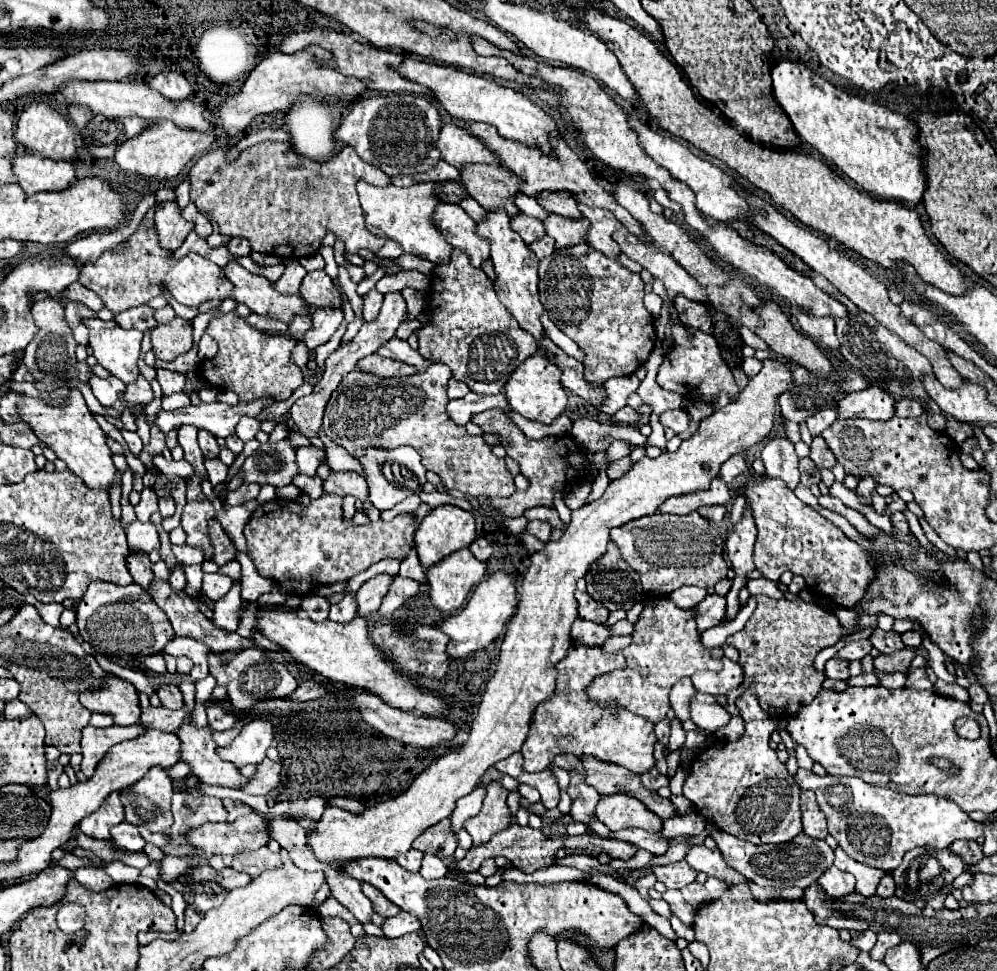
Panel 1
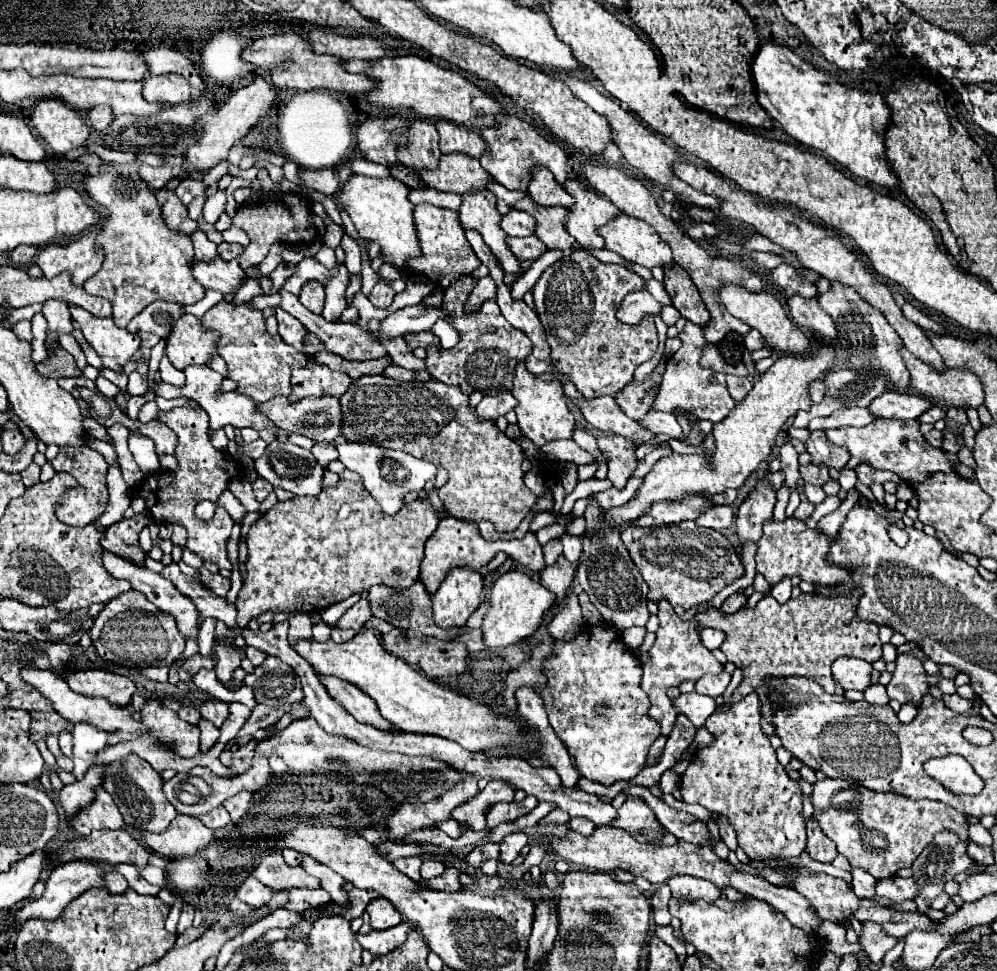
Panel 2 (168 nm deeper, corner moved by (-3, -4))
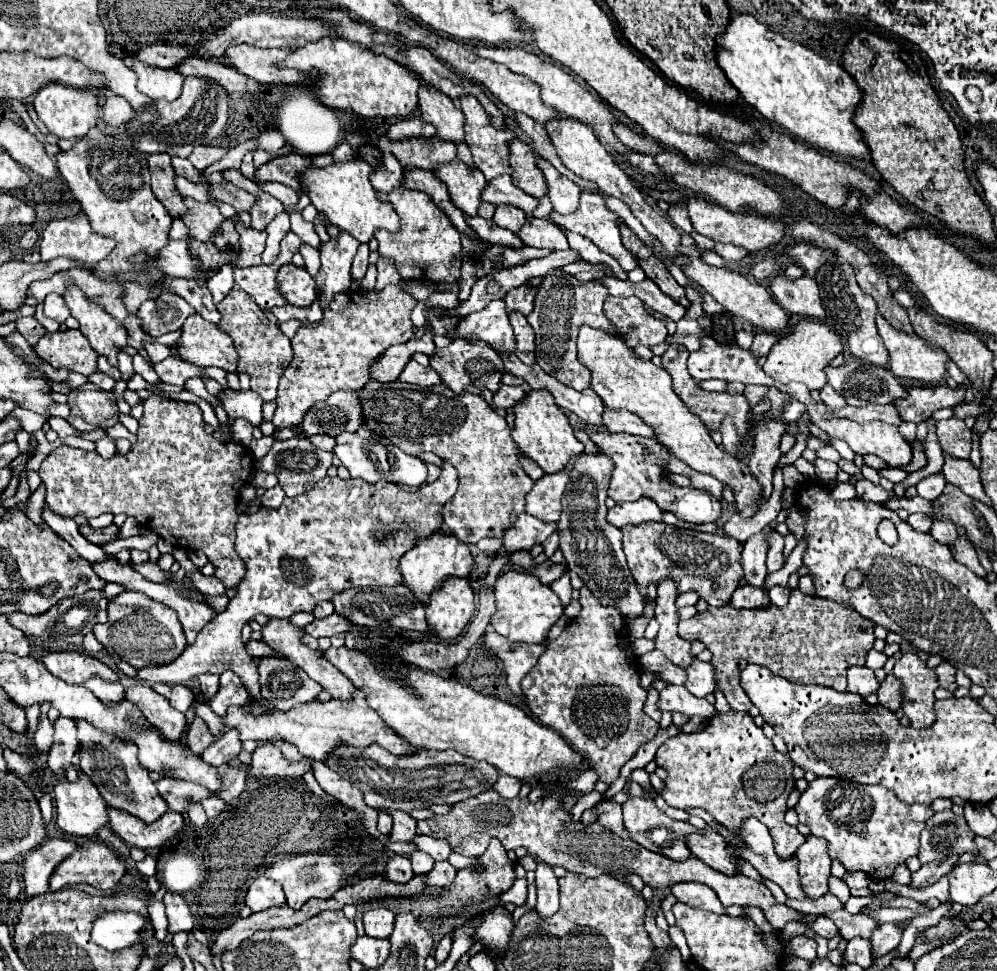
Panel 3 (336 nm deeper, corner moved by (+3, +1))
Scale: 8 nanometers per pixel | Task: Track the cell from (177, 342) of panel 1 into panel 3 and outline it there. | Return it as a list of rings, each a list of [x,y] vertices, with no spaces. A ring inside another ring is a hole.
[[[199,314],[185,320],[179,342],[179,354],[183,360],[201,368],[217,366],[225,372],[237,374],[237,350],[231,336],[219,326],[203,320]]]

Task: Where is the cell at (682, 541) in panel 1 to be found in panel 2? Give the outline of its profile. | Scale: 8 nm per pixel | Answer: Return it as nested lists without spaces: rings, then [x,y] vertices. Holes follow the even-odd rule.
[[[695,521],[655,527],[629,525],[621,531],[621,539],[649,585],[651,601],[667,599],[673,607],[681,605],[689,609],[713,599],[721,589],[743,575],[739,551],[731,545],[731,541],[723,533],[701,527]]]

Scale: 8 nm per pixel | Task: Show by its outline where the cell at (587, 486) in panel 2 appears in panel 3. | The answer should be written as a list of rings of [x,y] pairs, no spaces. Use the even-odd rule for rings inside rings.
[[[483,538],[476,546],[482,552],[488,553],[490,556],[495,556],[503,548],[503,543],[501,538]]]

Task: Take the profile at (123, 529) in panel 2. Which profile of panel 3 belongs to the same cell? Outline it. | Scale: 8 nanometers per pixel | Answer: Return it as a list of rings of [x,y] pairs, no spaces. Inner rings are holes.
[[[89,524],[81,526],[81,536],[85,536],[85,540],[89,540],[91,544],[105,544],[105,542],[111,542],[115,536],[117,536],[119,528],[117,526],[107,526],[107,528],[101,528],[101,530],[95,530],[91,528]]]

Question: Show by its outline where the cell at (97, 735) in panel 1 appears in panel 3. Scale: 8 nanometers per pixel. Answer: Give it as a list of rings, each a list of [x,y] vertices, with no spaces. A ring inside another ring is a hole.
[[[59,716],[53,722],[53,728],[55,728],[55,734],[53,734],[47,766],[53,774],[63,778],[63,766],[69,764],[73,754],[77,752],[77,726],[73,720]]]

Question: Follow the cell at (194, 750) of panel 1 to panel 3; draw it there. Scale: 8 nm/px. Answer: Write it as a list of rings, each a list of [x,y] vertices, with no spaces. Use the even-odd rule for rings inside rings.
[[[133,684],[127,688],[127,700],[131,704],[137,704],[141,708],[143,716],[155,726],[161,728],[163,734],[171,740],[179,740],[183,726],[185,726],[185,714],[177,712],[167,698],[159,696],[151,686],[147,684]]]

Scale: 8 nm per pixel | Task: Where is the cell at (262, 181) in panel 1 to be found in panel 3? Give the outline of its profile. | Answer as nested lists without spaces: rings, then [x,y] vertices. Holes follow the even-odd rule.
[[[237,222],[237,232],[241,236],[241,254],[237,266],[257,266],[261,264],[261,254],[265,250],[265,238],[267,232],[257,232],[253,228],[245,228],[241,222]]]

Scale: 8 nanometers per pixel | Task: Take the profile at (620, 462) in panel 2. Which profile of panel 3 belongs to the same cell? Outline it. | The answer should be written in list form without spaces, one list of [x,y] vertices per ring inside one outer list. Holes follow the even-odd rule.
[[[595,432],[591,434],[591,440],[599,446],[603,454],[607,454],[615,462],[611,486],[609,486],[609,498],[615,502],[627,502],[627,500],[639,500],[639,498],[651,498],[663,512],[675,514],[683,522],[691,524],[705,524],[715,522],[721,516],[721,502],[717,502],[707,490],[699,488],[679,488],[667,480],[667,458],[669,450],[661,446],[655,438],[641,438],[641,436],[629,436],[629,434],[613,434],[613,432]]]

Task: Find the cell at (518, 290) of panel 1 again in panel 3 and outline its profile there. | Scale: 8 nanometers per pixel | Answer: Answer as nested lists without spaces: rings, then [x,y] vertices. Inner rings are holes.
[[[457,158],[453,164],[439,164],[437,168],[433,168],[433,174],[447,186],[457,208],[461,208],[469,216],[477,216],[477,208],[481,204],[481,190],[487,186],[481,170]]]

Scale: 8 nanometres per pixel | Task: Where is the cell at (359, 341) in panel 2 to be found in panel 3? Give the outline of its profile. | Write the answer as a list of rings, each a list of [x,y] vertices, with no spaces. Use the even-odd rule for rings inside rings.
[[[275,260],[269,266],[253,266],[253,268],[233,268],[235,284],[239,290],[247,292],[259,308],[271,310],[275,306],[283,306],[285,298],[281,298],[281,292],[277,290],[277,270],[281,268],[281,262]]]

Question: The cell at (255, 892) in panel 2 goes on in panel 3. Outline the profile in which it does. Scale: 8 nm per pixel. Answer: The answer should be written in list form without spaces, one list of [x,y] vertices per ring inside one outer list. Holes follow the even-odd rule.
[[[259,876],[247,892],[247,906],[253,912],[261,912],[271,906],[285,906],[285,894],[281,884],[275,884],[273,880]]]

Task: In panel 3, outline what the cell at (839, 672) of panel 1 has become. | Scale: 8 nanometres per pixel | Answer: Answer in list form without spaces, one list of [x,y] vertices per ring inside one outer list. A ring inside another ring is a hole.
[[[855,666],[847,670],[847,682],[849,682],[849,692],[855,692],[859,696],[869,696],[869,694],[877,694],[879,690],[879,680],[875,678],[873,670],[869,670],[867,666]]]

